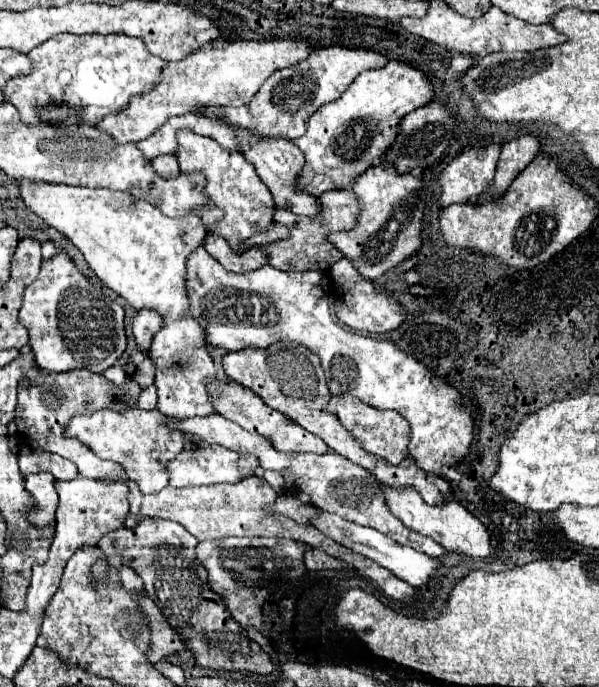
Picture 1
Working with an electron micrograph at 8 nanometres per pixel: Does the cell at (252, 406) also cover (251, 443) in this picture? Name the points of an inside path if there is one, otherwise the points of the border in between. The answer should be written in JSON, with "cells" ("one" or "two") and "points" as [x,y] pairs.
{"cells":"two","points":[[217,413],[229,421],[239,424],[244,430],[252,434],[265,436],[272,443],[272,446],[280,452],[325,454],[329,451]]}

